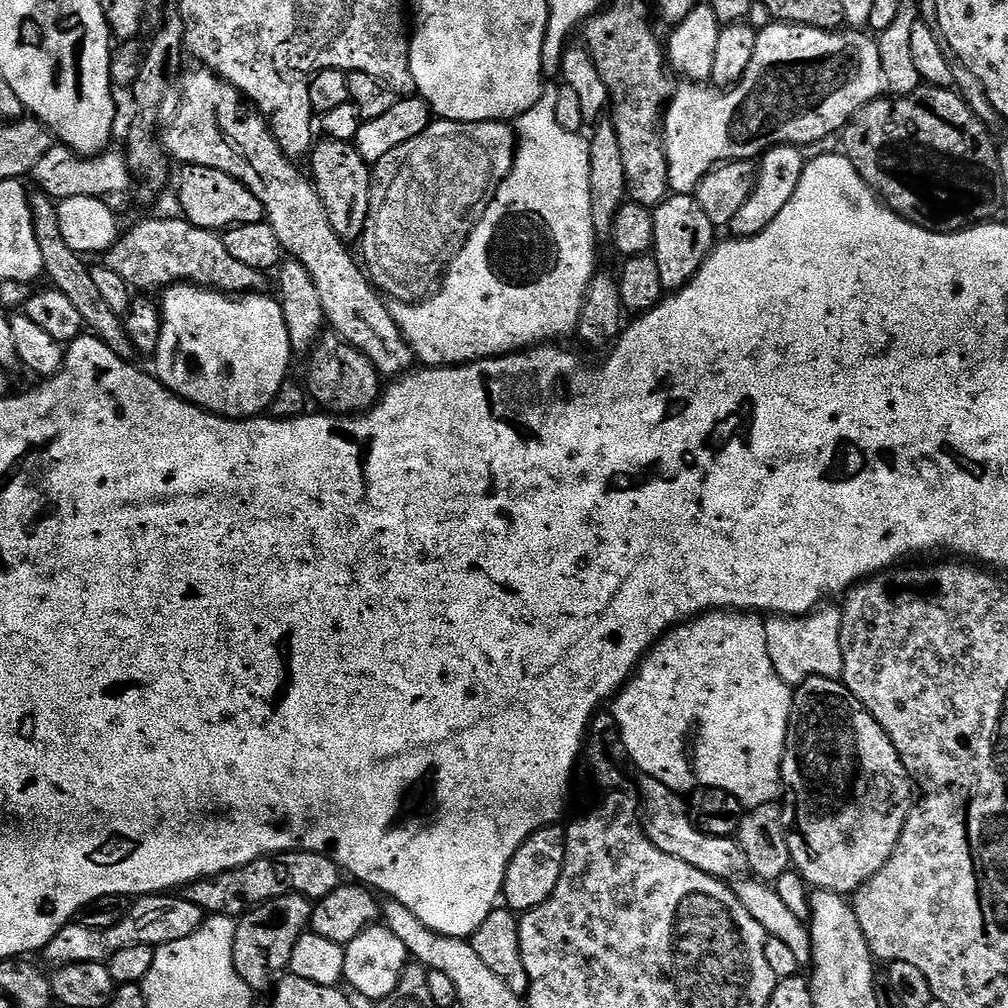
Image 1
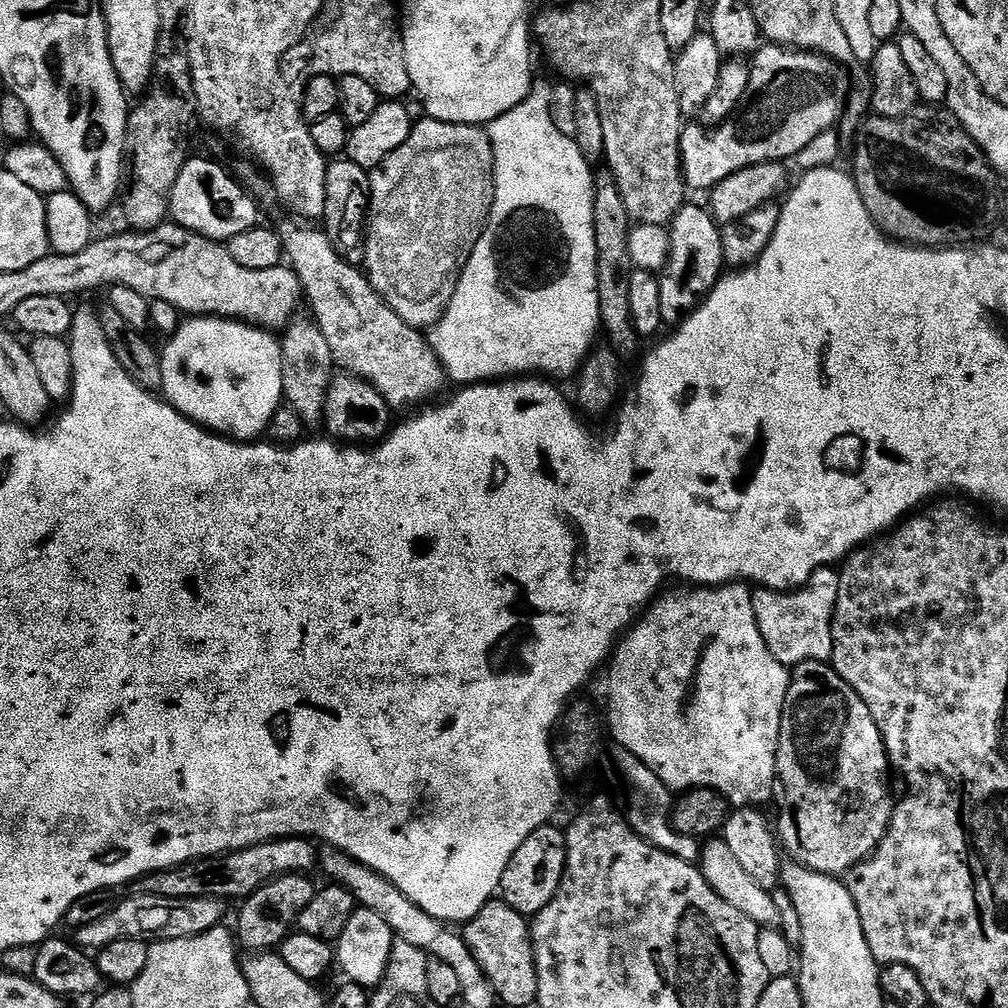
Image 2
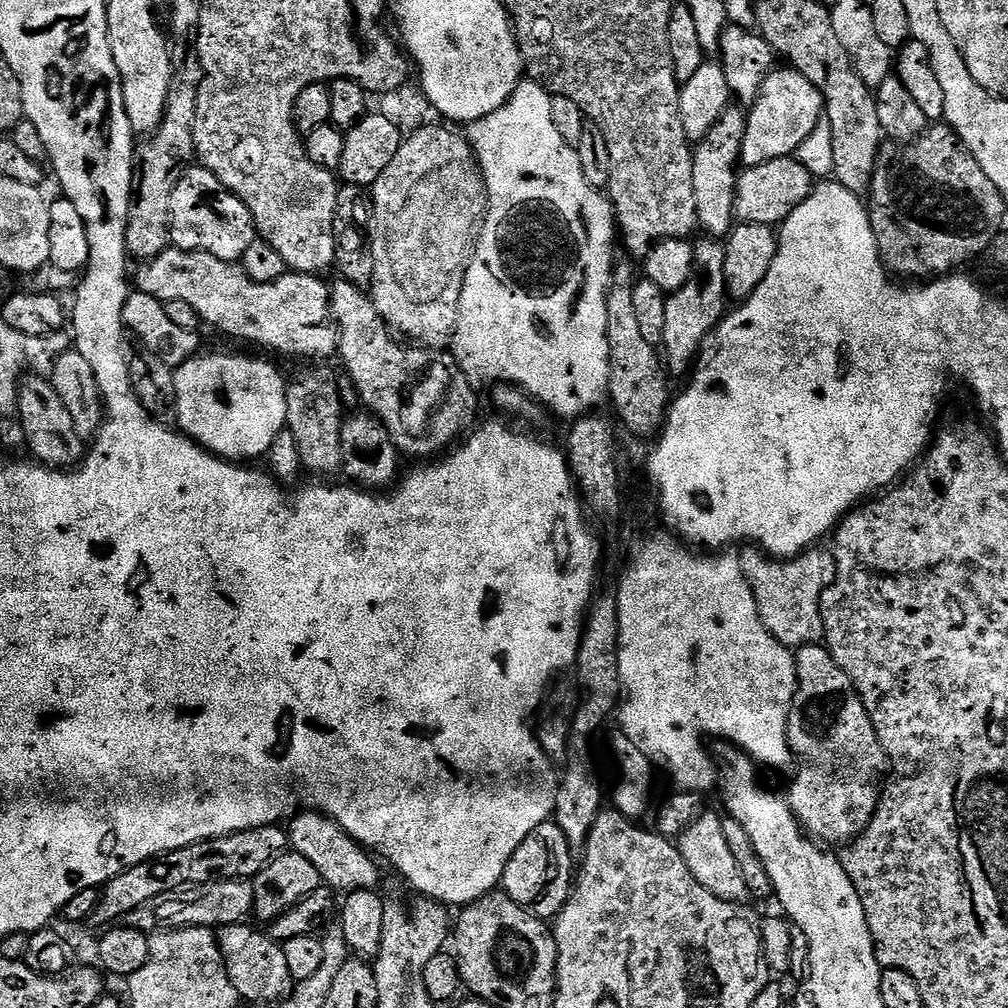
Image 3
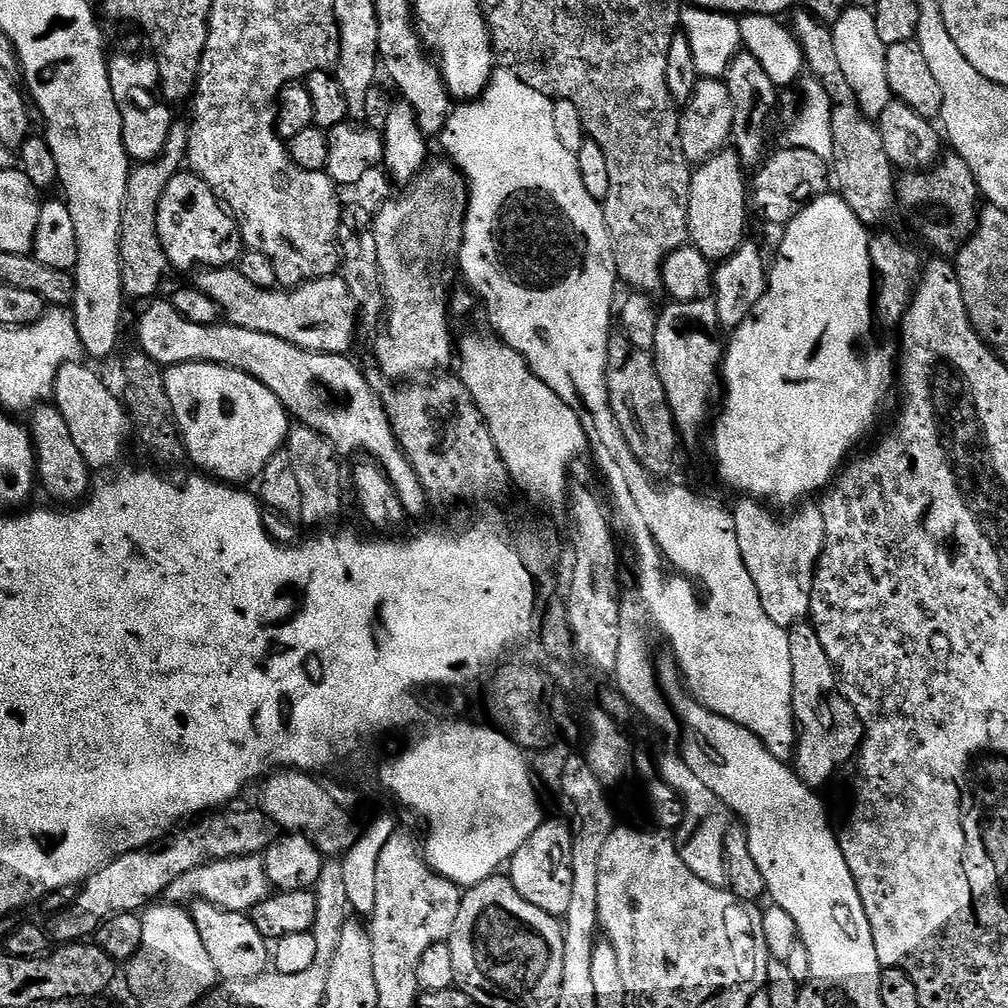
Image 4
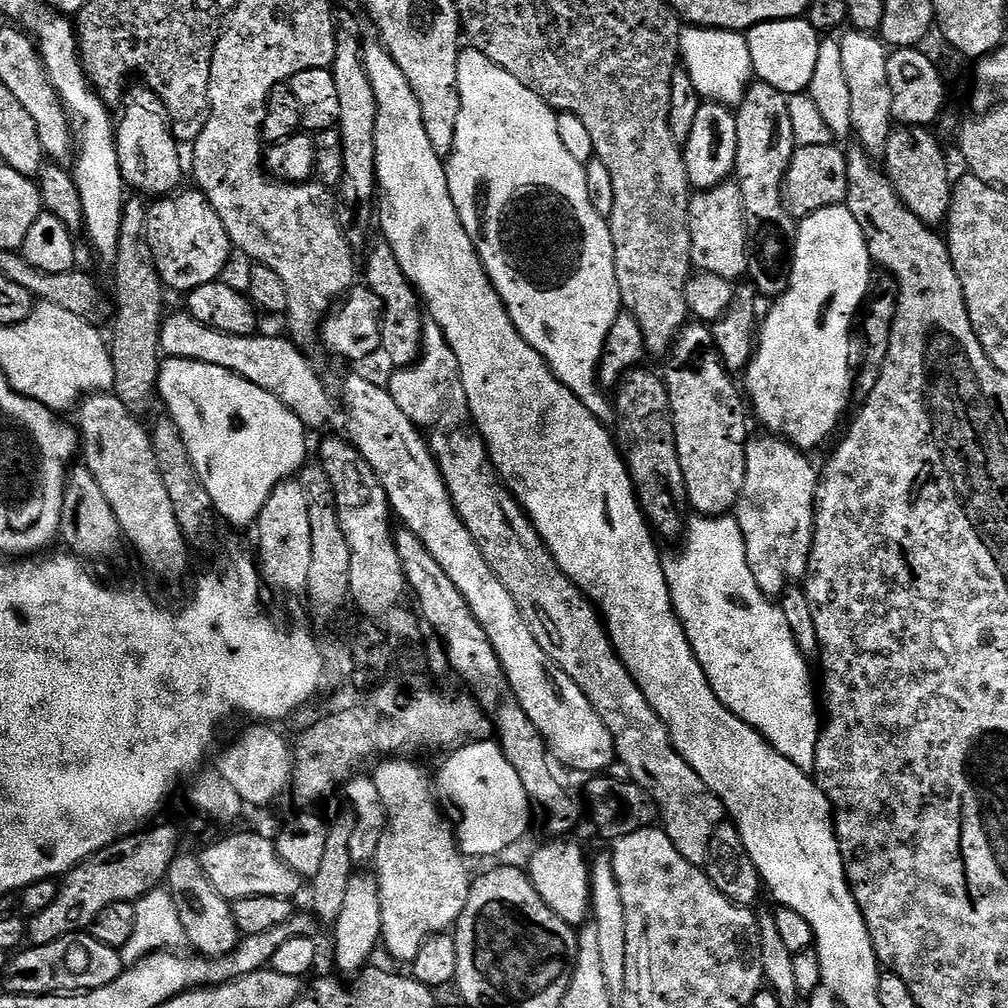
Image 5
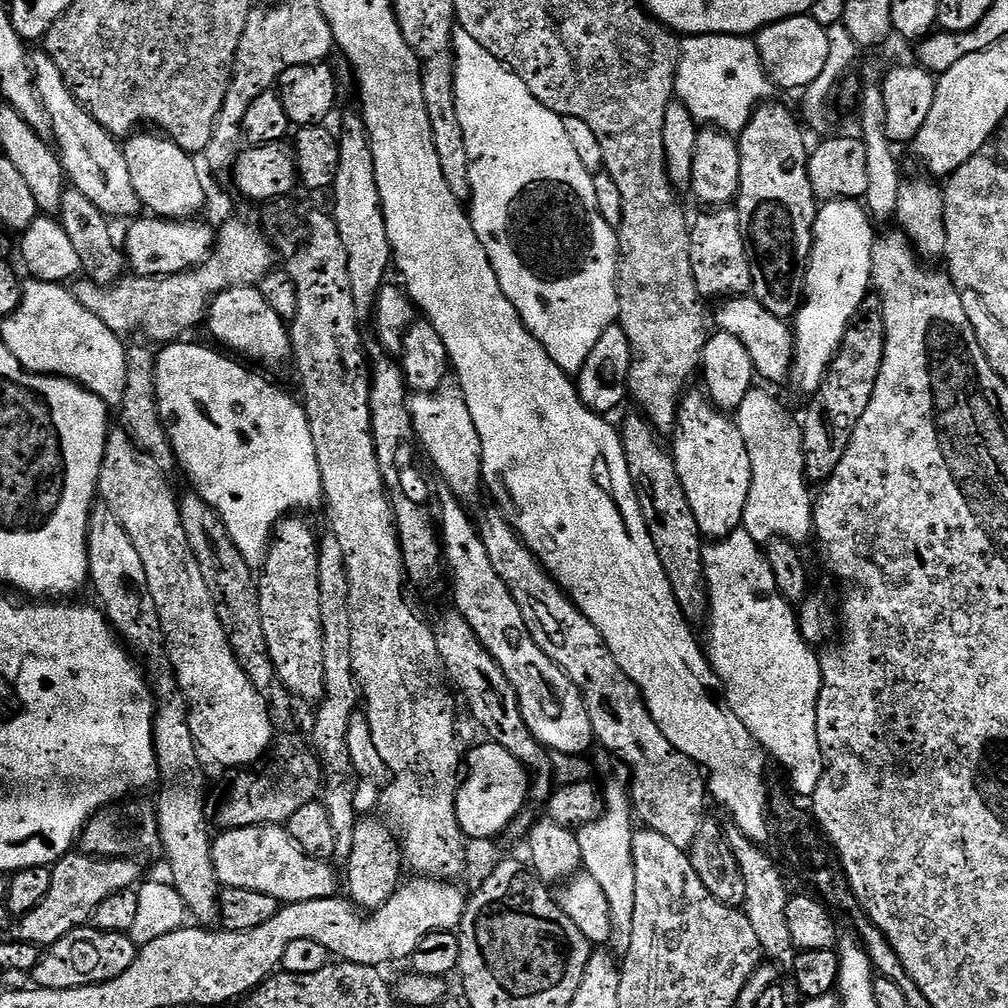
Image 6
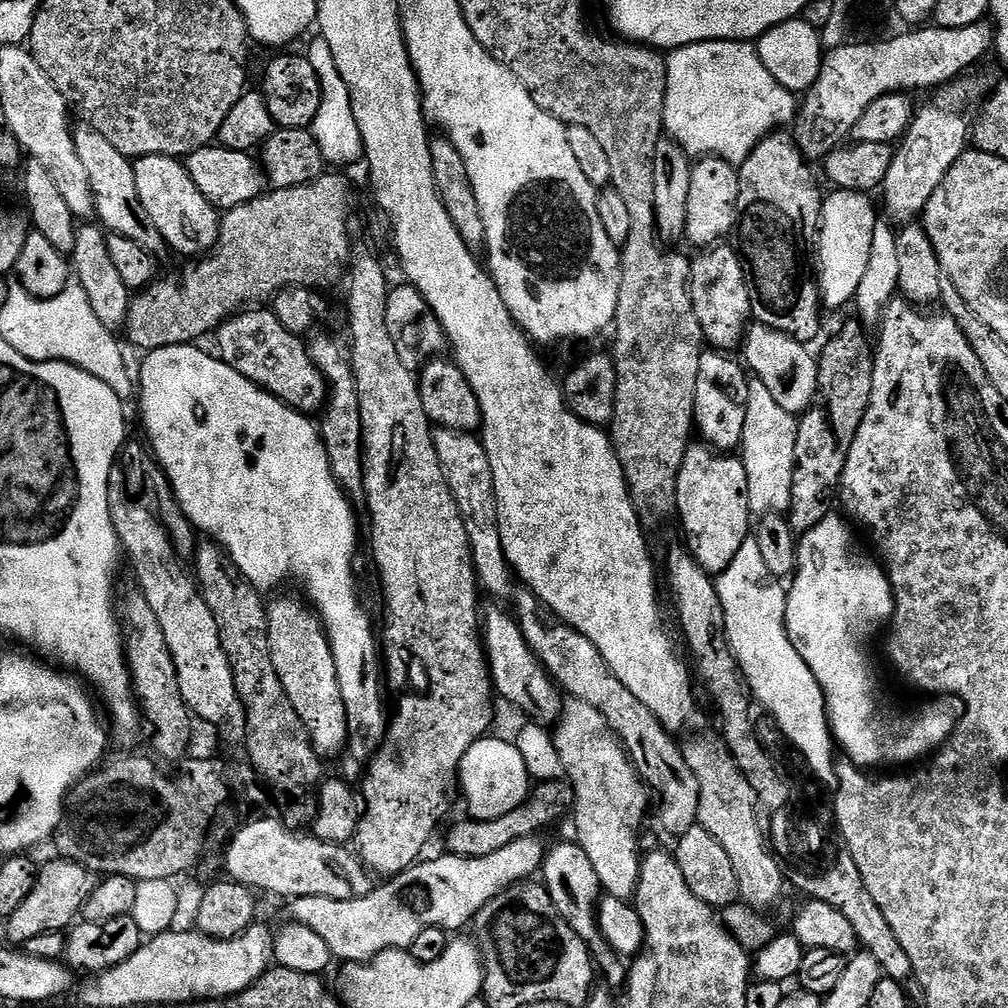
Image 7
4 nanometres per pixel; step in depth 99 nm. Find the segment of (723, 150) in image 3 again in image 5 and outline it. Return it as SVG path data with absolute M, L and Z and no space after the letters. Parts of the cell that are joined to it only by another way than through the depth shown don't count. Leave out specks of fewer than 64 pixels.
M725 182L697 191L688 203L690 254L699 271L718 274L718 278L740 282L748 276L748 231L740 185Z

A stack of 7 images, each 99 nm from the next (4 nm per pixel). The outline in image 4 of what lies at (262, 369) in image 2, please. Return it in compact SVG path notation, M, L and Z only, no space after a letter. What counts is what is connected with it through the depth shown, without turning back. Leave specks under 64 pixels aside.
M174 364L165 371L164 377L184 438L187 459L193 460L201 473L225 484L244 486L251 476L259 477L274 454L285 447L290 433L288 411L271 390L250 374L220 364Z

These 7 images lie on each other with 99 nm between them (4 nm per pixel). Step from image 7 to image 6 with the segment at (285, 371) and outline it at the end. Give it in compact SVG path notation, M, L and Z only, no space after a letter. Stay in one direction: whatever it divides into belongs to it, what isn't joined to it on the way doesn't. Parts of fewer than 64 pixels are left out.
M256 286L231 288L215 296L208 308L207 328L221 349L229 348L224 350L229 353L237 352L237 354L232 353L237 357L245 356L245 358L240 357L245 361L253 360L256 364L276 368L279 364L289 363L292 355L292 338L286 327L286 321L278 318L278 314L274 314L270 302L266 302L266 298Z

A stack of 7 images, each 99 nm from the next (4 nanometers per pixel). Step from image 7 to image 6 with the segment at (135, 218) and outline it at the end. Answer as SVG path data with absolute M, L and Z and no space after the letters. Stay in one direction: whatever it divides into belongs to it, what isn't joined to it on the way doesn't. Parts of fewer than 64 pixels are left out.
M33 51L30 56L30 67L36 81L36 93L44 107L47 127L52 127L52 136L56 139L54 151L64 168L67 183L86 194L86 198L90 198L90 202L104 216L139 217L142 205L138 194L134 194L134 186L130 182L130 169L126 167L124 149L118 143L117 137L111 136L105 128L98 126L91 114L76 101L74 94L70 94L66 82L48 59L47 52Z

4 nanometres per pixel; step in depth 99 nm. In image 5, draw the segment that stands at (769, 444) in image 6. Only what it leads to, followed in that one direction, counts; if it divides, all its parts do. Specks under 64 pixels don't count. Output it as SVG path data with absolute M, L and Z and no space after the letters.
M763 434L757 438L749 439L748 447L744 449L744 457L746 458L746 478L742 486L742 494L738 498L734 515L738 526L742 530L742 538L746 542L746 562L750 562L750 574L754 574L754 582L758 582L760 589L769 598L780 598L784 589L793 582L803 581L804 577L808 575L808 559L810 558L810 550L812 549L812 535L814 534L814 526L816 525L816 482L818 479L817 465L812 465L807 460L805 453L801 449L796 448L793 444L788 443L787 440L780 439L779 436L771 434Z

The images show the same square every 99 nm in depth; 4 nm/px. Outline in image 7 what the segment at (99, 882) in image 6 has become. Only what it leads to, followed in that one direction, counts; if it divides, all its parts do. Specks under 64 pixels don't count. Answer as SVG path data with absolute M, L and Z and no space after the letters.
M55 859L49 864L46 862L40 864L38 882L34 882L34 890L30 890L26 902L22 902L22 906L18 906L18 910L14 910L14 914L10 914L7 918L6 927L8 927L8 936L13 940L11 941L13 945L22 946L30 942L30 938L38 938L38 934L64 932L71 929L84 911L86 898L94 894L98 883L97 873L83 868L74 860Z

